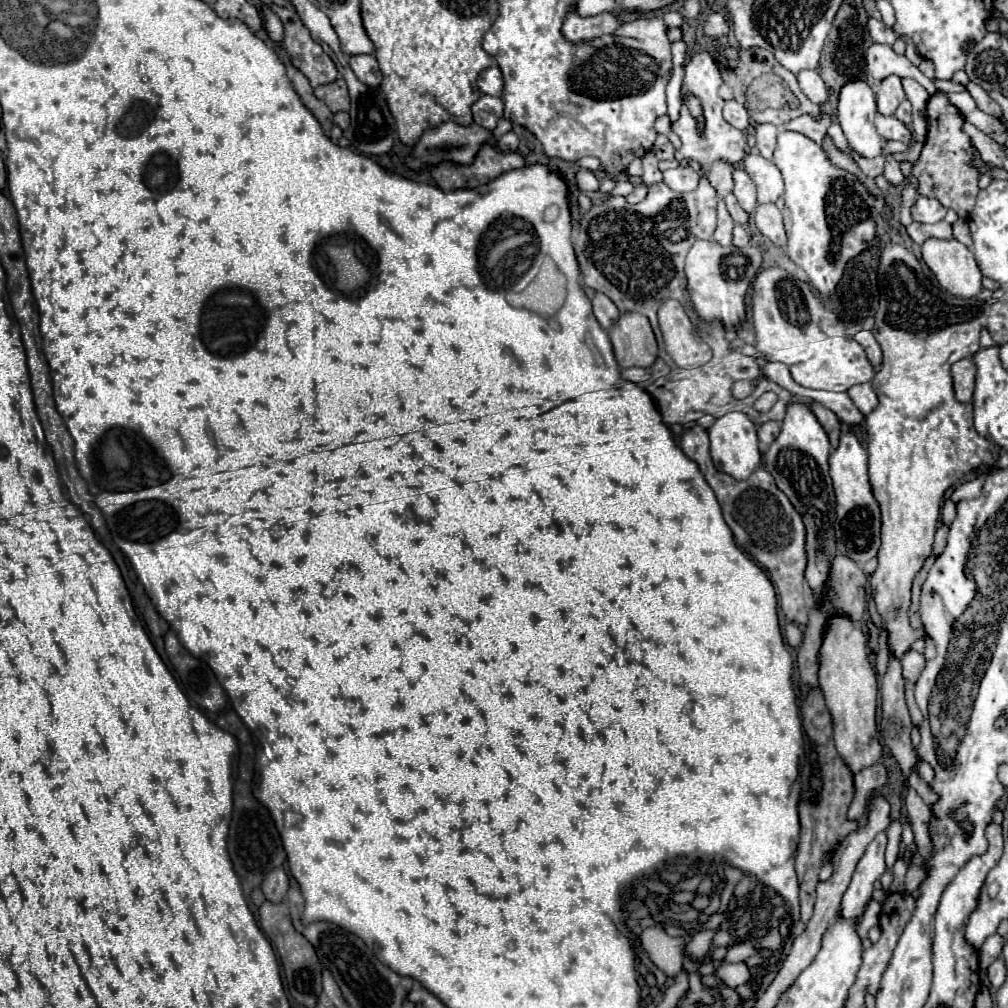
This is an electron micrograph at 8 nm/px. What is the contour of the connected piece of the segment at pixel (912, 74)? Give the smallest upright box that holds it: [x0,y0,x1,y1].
[867,44,937,94]

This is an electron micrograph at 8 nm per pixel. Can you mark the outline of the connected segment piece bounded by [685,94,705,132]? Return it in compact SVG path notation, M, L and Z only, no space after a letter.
M685 96L685 102L687 102L687 108L691 112L691 116L697 120L697 130L703 132L705 128L705 120L703 120L703 110L701 110L701 104L699 104L699 98L697 96Z

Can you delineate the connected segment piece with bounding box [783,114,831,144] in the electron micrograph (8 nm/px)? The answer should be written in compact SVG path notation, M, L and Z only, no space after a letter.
M827 114L819 116L819 120L815 120L815 118L811 118L811 116L799 116L799 118L795 118L795 120L785 122L785 124L783 124L783 130L799 132L799 134L811 138L813 142L821 144L821 142L823 142L823 136L825 136L825 132L827 132L827 128L829 128L829 124L831 124L831 120L829 120Z

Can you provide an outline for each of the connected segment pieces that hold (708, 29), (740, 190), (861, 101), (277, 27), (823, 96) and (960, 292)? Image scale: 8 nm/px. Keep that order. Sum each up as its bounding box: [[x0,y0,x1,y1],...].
[[703,12,729,38],[733,168,757,216],[837,82,881,158],[261,6,283,42],[797,70,827,104],[921,240,983,298]]

